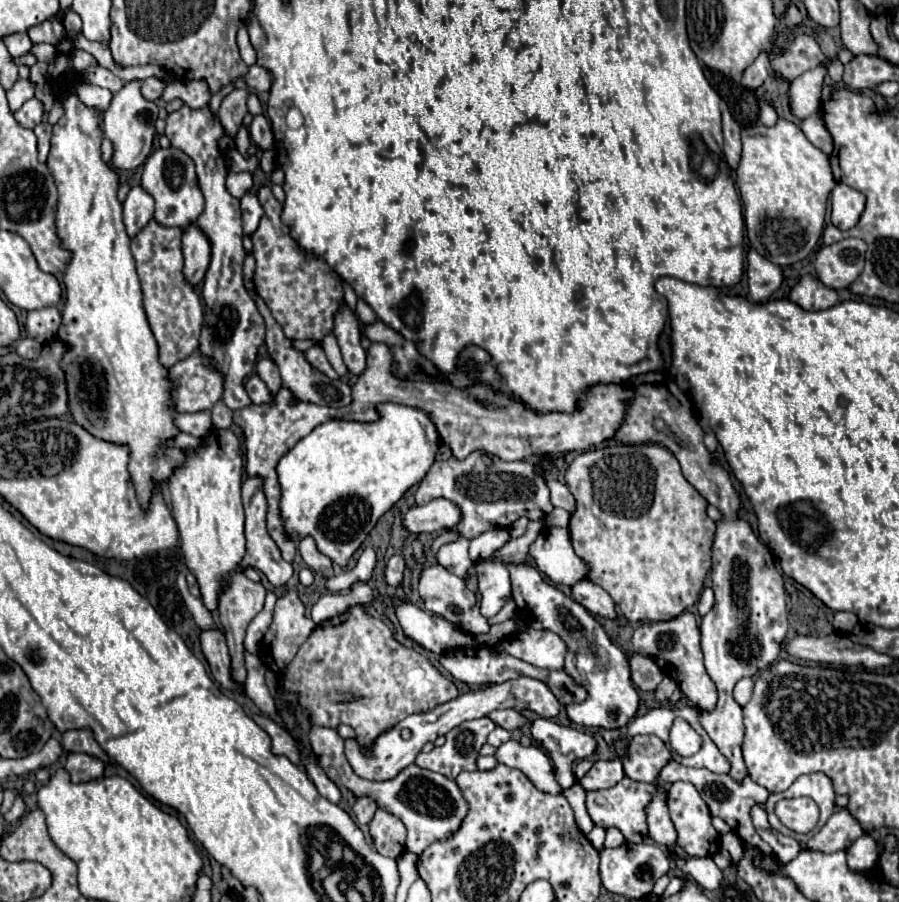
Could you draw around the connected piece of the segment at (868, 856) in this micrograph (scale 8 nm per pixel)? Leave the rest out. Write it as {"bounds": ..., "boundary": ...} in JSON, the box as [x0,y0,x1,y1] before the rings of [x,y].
{"bounds":[846,833,878,873],"boundary":[[[864,833],[860,839],[856,839],[856,843],[852,843],[852,847],[846,849],[846,855],[848,855],[848,865],[854,871],[874,873],[876,863],[878,863],[876,839],[872,835]]]}

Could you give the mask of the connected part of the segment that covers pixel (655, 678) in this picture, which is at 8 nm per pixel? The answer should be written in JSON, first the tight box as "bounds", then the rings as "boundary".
{"bounds":[630,653,664,691],"boundary":[[[632,653],[632,657],[630,657],[630,677],[632,677],[632,683],[638,689],[654,691],[664,675],[650,657]]]}

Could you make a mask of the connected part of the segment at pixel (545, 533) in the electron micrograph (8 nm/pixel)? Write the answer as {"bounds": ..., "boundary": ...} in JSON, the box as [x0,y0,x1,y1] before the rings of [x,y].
{"bounds":[530,527,590,587],"boundary":[[[544,527],[530,545],[530,555],[536,559],[538,569],[556,585],[572,587],[590,571],[588,563],[574,553],[566,527]]]}

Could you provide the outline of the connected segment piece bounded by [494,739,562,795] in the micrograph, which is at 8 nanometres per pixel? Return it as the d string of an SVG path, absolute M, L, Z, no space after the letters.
M510 739L508 743L502 743L494 757L498 759L498 763L504 763L512 769L522 771L536 789L544 791L544 793L562 793L562 787L556 783L554 779L554 769L552 763L548 759L548 755L538 749L538 747L522 747L518 741Z

